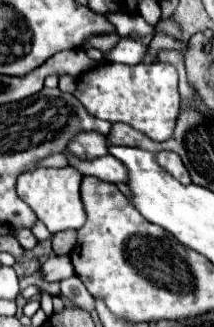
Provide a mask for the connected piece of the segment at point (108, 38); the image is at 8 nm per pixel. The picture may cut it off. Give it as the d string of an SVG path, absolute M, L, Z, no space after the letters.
M104 33L104 35L94 35L94 37L88 37L82 45L82 49L90 49L90 47L96 47L100 49L102 53L108 53L116 43L118 43L120 35L118 33Z

